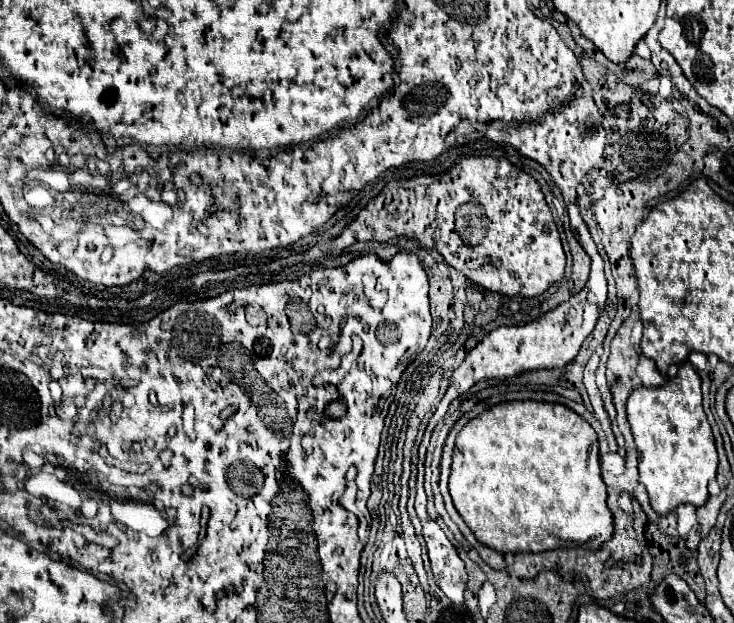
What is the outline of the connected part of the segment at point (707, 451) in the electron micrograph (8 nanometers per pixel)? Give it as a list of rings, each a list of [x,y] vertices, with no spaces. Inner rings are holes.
[[[683,362],[673,374],[673,378],[663,386],[635,388],[627,400],[627,420],[631,424],[631,432],[639,452],[639,482],[647,488],[653,510],[657,514],[667,514],[679,504],[705,504],[709,496],[707,484],[717,474],[717,450],[711,426],[701,406],[701,378],[691,366],[691,362]]]

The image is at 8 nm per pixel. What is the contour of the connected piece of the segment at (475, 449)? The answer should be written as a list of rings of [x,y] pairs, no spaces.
[[[501,402],[485,410],[483,414],[471,418],[463,430],[459,432],[453,448],[453,462],[451,462],[451,474],[449,474],[449,494],[453,498],[453,506],[465,520],[465,524],[471,528],[471,532],[477,536],[477,540],[497,552],[545,552],[561,546],[575,546],[585,550],[597,550],[601,544],[605,544],[613,536],[613,516],[607,508],[607,492],[605,484],[601,480],[601,468],[599,468],[599,444],[597,434],[589,426],[585,418],[575,414],[563,404],[549,404],[549,402]]]

